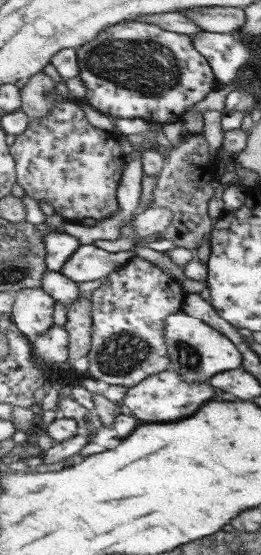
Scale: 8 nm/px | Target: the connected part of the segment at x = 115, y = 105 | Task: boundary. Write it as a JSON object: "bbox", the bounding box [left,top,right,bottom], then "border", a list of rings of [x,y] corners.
{"bbox":[77,20,224,124],"border":[[[132,20],[111,25],[100,32],[94,41],[77,48],[80,78],[87,94],[86,104],[110,118],[137,119],[159,124],[182,121],[182,115],[196,103],[224,84],[218,82],[211,62],[195,48],[195,41],[188,34],[174,33],[155,23]]]}

